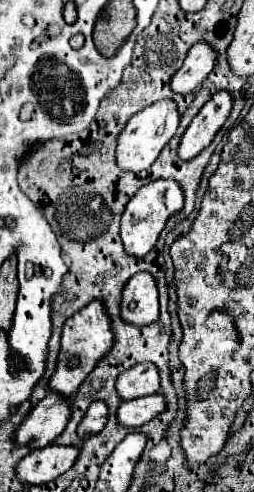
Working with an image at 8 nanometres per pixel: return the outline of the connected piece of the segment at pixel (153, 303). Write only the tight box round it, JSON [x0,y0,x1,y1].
[122,272,160,324]

